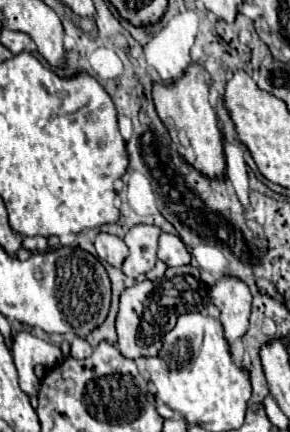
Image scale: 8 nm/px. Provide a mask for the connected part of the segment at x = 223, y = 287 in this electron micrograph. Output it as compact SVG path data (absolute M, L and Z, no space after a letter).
M223 276L211 286L213 304L221 310L221 324L225 328L225 338L233 342L247 332L249 312L251 312L251 292L243 280L237 276Z

